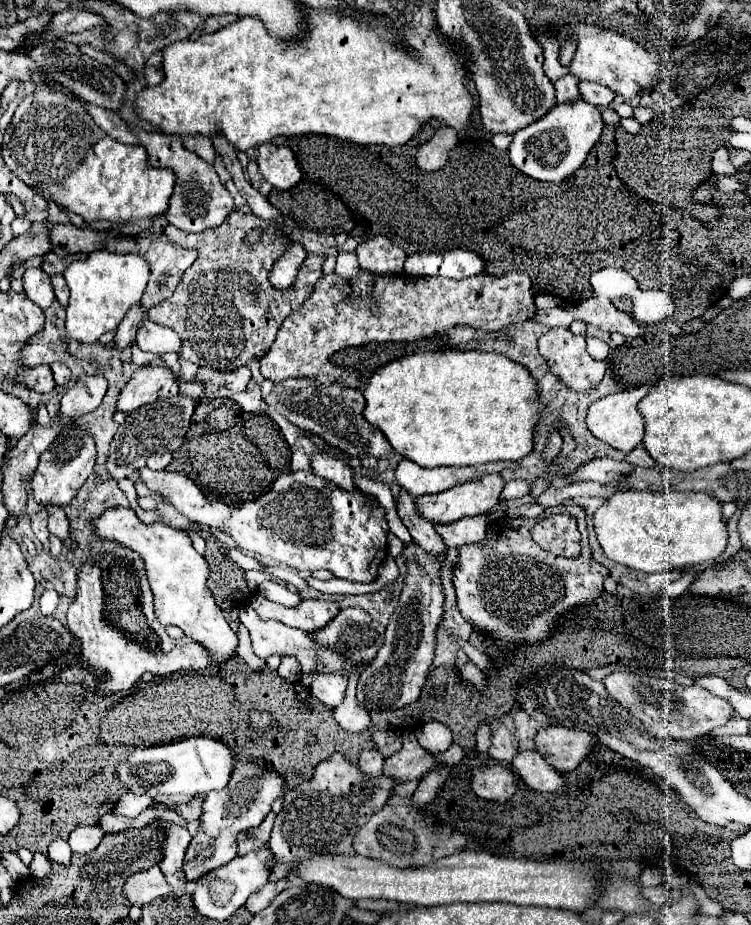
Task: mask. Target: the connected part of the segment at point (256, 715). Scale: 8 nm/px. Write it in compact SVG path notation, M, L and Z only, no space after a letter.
M251 712L251 726L255 728L269 728L273 722L271 722L271 714L267 712Z

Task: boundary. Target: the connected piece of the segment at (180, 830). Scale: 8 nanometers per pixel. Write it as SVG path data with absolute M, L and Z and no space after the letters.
M161 818L155 820L153 826L161 828L161 832L165 836L165 840L161 844L163 858L159 862L159 868L167 880L167 884L173 888L175 898L179 900L185 894L185 884L187 884L187 878L183 876L183 856L191 842L191 834L183 826L161 820Z

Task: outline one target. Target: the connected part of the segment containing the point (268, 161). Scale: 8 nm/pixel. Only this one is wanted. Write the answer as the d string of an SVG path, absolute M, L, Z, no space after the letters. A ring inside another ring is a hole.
M271 142L261 144L257 148L257 164L263 178L279 190L289 190L301 180L295 154L287 146L275 146Z

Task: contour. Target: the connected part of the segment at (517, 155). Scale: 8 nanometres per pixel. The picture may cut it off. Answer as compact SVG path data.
M585 100L573 104L557 104L539 122L519 130L509 146L511 164L525 176L541 182L561 184L585 162L589 150L597 144L603 130L601 114Z

